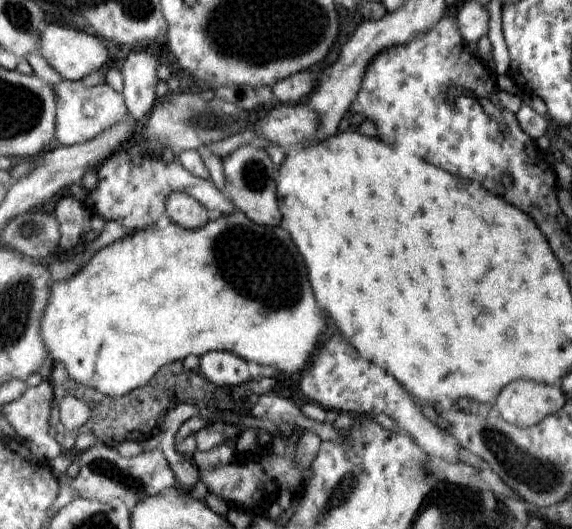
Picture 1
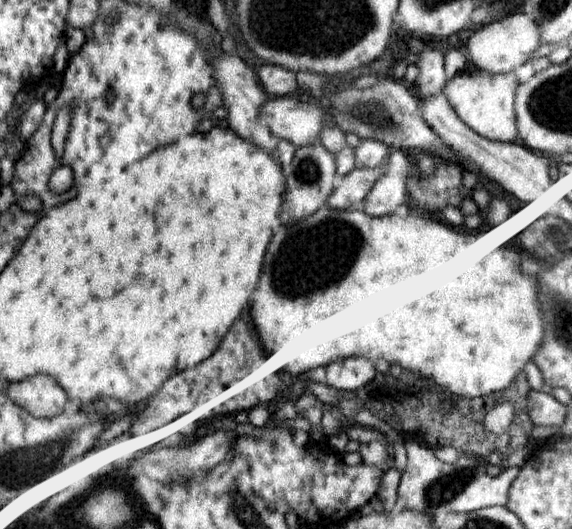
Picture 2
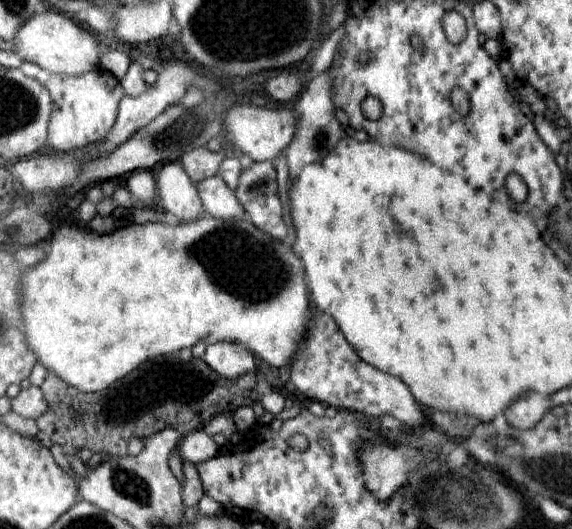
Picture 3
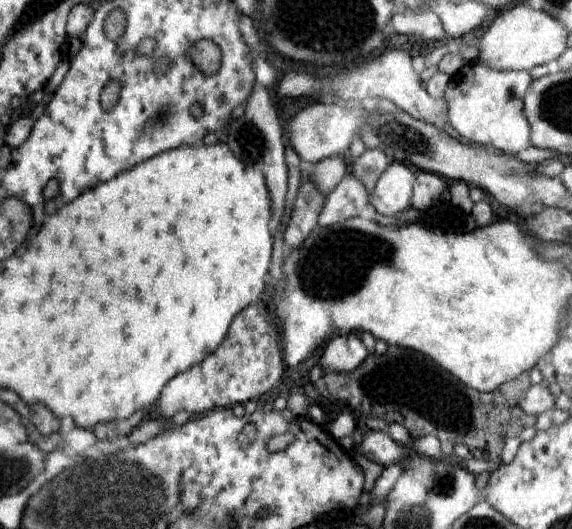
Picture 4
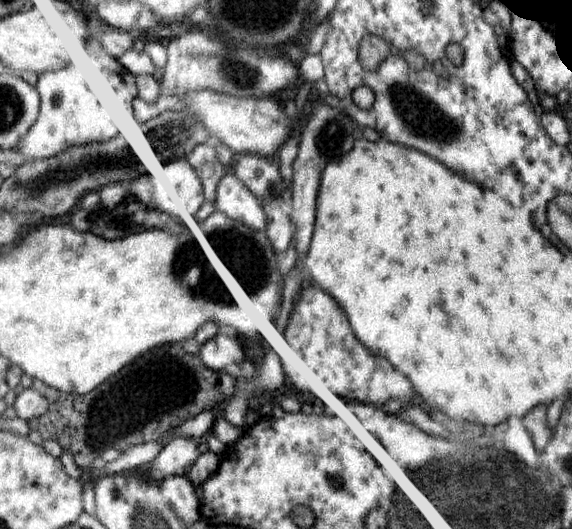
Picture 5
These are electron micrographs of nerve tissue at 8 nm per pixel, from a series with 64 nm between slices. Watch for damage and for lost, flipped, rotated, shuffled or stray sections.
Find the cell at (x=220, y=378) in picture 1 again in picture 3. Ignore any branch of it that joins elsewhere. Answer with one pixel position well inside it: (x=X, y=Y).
(x=227, y=359)

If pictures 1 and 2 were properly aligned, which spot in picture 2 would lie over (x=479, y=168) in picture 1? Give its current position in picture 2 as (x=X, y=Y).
(x=91, y=166)

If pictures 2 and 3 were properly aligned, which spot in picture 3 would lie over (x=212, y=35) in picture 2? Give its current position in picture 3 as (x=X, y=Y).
(x=355, y=41)

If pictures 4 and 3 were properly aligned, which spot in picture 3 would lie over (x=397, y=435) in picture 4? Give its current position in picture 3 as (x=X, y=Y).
(x=174, y=435)

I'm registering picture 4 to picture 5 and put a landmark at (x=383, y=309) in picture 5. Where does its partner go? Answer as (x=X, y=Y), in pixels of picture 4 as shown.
(x=193, y=313)

